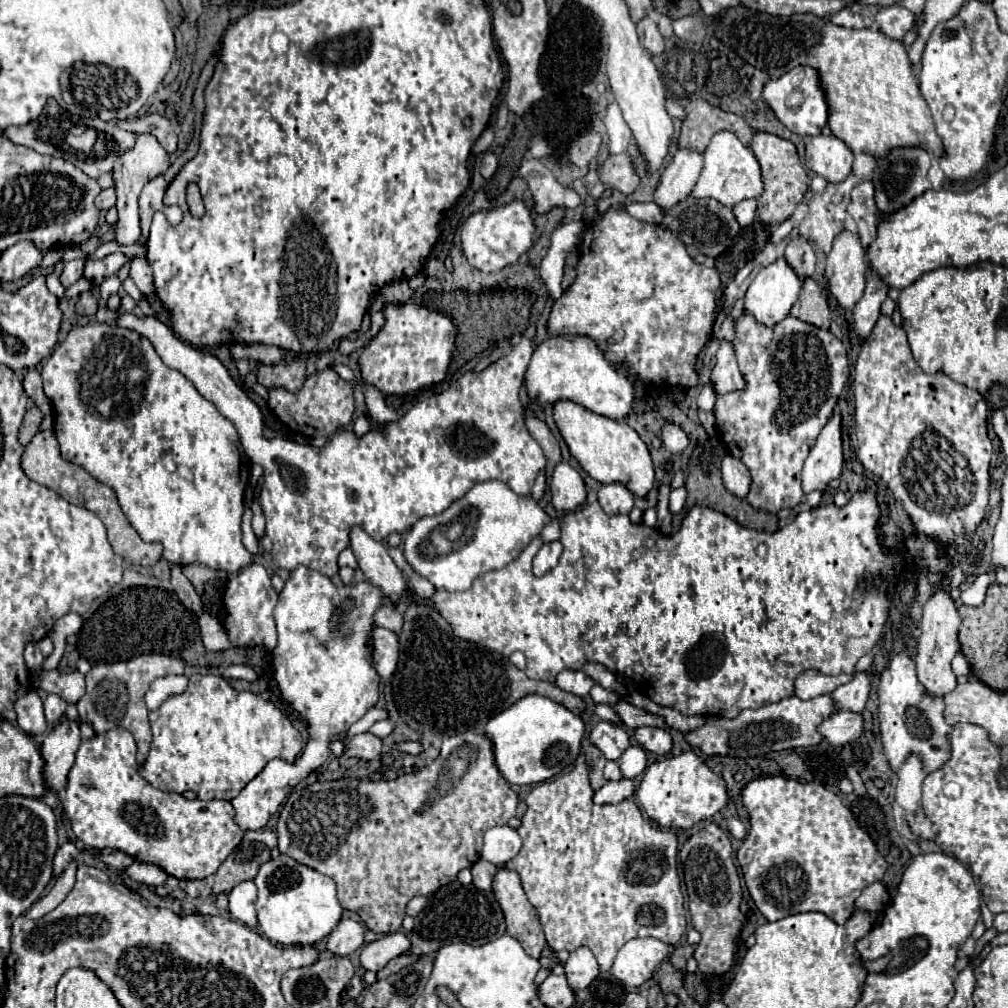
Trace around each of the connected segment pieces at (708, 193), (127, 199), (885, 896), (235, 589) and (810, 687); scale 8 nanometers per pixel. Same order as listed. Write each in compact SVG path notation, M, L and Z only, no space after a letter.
M727 130L717 132L707 150L703 152L703 170L701 176L695 184L695 190L691 196L695 198L715 198L719 200L723 206L733 208L735 204L739 204L745 198L759 198L763 192L764 184L761 180L761 168L759 162L755 158L755 154L741 144L741 140Z
M137 134L135 138L135 146L125 150L125 154L121 154L113 166L113 182L115 182L115 192L117 192L117 210L119 210L119 220L115 224L115 242L129 246L135 244L141 236L139 230L139 194L141 188L145 186L145 182L149 182L153 176L163 174L169 168L169 154L165 152L165 148L157 142L157 138L153 138L153 134Z
M875 882L867 886L861 896L855 902L855 908L859 910L869 910L869 912L879 912L889 904L889 892L881 882Z
M249 564L243 570L239 570L229 582L225 592L225 628L229 632L229 640L237 646L255 647L261 644L267 650L273 650L277 644L277 630L275 630L275 618L273 608L277 604L277 592L271 586L271 578L267 570L261 564Z
M803 670L799 676L805 676L805 690L797 690L797 696L803 700L815 698L821 694L831 694L835 688L839 688L841 684L845 684L853 678L849 674L829 676L829 674L821 674L819 670Z

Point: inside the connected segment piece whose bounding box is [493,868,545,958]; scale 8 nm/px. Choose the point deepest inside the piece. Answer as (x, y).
(522, 921)

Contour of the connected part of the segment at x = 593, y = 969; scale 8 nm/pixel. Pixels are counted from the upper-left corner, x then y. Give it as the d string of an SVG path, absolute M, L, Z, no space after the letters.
M581 946L571 952L569 960L565 962L565 978L571 990L581 990L587 988L599 974L597 960L593 952L587 946Z

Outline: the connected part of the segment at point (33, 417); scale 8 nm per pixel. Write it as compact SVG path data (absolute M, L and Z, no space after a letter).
M31 408L25 412L25 418L23 418L23 424L19 428L19 442L21 446L27 446L31 442L31 438L37 434L39 426L41 426L41 420L43 420L43 414L39 408Z

